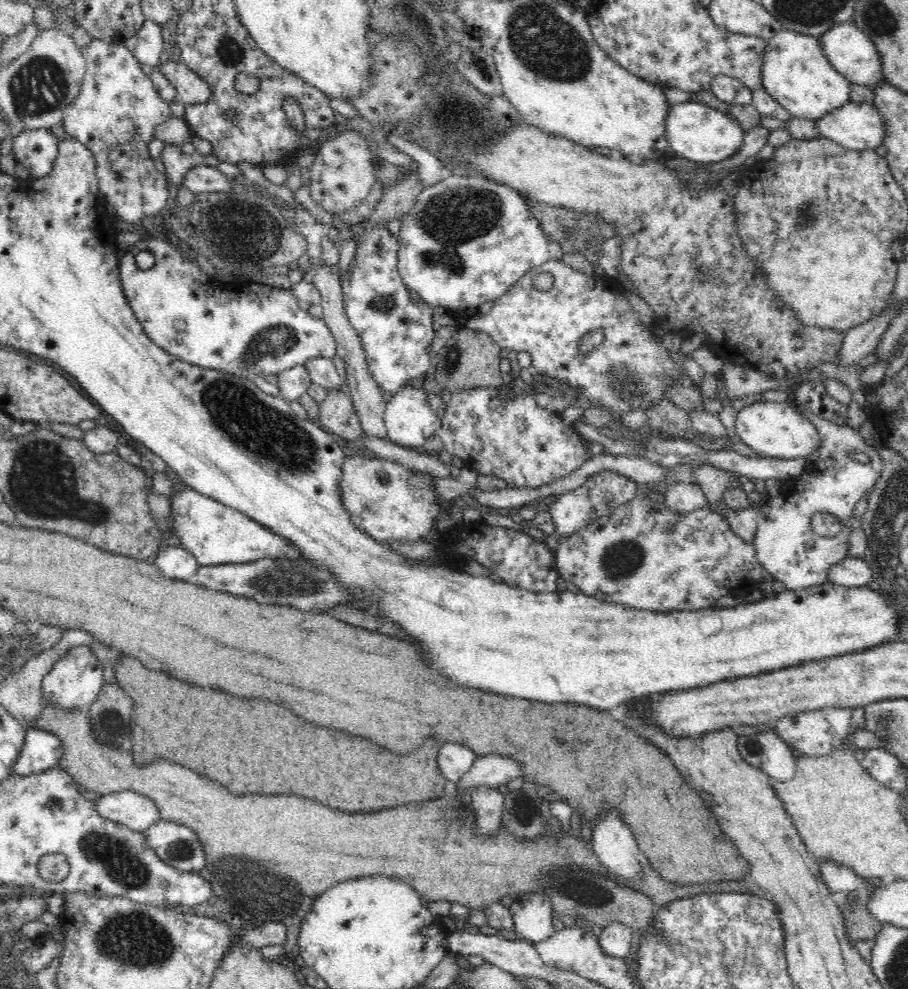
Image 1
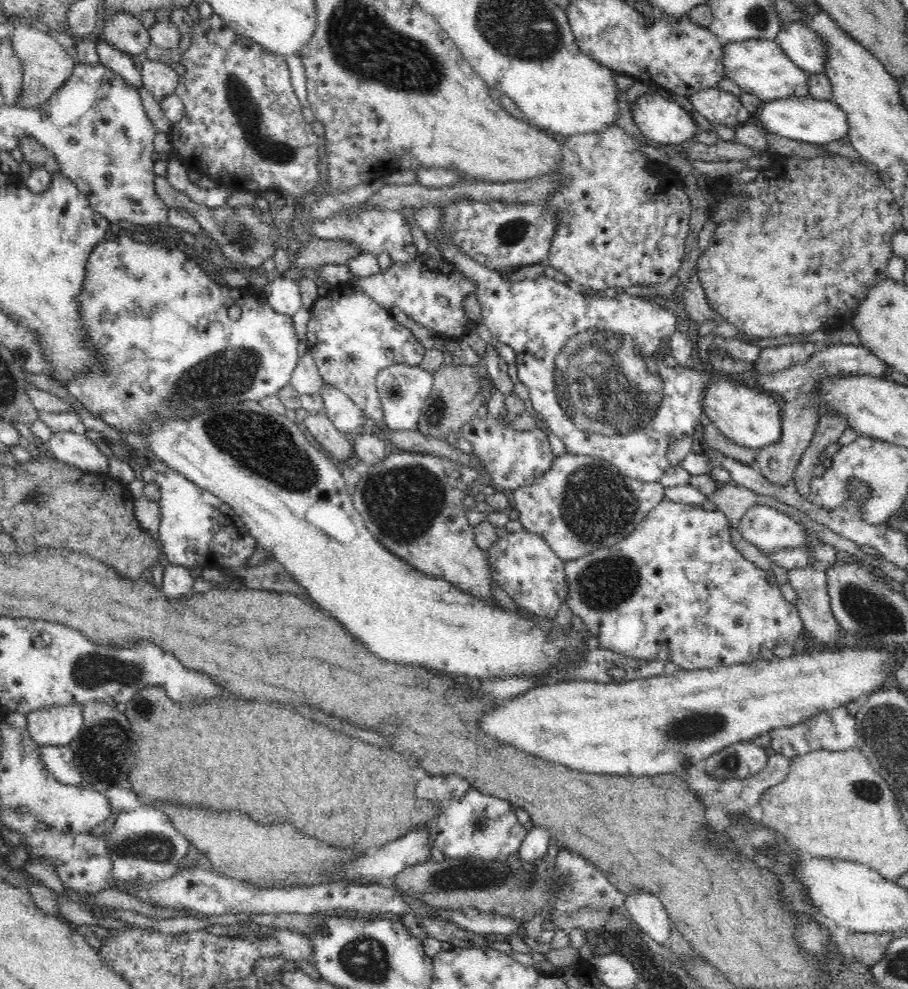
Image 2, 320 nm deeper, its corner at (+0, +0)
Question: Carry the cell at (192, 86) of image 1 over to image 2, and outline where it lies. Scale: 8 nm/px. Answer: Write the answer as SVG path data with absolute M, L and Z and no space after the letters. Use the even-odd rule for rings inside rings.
M148 60L141 65L140 71L143 87L153 94L158 103L176 92L180 69L174 69L162 62Z

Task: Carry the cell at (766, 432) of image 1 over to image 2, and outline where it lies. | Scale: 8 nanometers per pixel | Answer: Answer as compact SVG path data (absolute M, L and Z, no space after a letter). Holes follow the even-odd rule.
M721 374L704 388L702 409L711 424L740 446L760 450L776 444L782 434L778 402L763 390L741 384L735 376Z

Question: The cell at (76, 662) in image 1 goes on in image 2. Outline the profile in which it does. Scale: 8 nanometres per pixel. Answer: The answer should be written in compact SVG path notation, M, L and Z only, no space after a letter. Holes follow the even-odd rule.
M82 704L40 708L25 715L27 731L39 746L69 745L83 725Z

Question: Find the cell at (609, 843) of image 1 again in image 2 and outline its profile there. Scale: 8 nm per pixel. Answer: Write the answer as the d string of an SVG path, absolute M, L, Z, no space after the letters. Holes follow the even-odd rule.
M643 890L626 894L623 909L629 912L633 922L640 929L644 929L644 933L656 944L670 945L670 928L672 926L670 926L670 918L668 918L658 895Z

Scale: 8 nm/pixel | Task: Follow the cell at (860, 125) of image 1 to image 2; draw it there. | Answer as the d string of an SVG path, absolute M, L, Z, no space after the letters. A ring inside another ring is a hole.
M813 96L788 97L785 99L763 101L753 118L772 134L779 134L792 140L808 141L823 144L847 134L849 129L848 117L834 101L818 100Z

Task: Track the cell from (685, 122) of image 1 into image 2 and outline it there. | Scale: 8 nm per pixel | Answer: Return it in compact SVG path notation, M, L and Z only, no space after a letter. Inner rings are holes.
M646 92L638 96L631 113L640 132L660 144L678 144L692 138L696 132L692 116L660 93Z

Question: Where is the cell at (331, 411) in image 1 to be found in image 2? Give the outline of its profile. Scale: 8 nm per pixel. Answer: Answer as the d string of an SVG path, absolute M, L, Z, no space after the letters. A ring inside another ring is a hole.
M325 411L309 413L303 419L306 430L314 436L317 446L331 458L345 461L354 453L352 440L344 436L327 417Z

